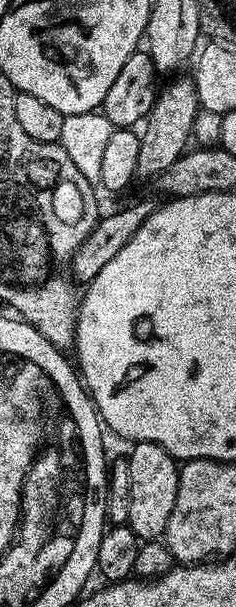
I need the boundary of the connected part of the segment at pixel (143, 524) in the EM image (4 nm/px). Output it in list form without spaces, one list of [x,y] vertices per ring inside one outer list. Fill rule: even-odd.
[[[150,442],[132,443],[133,451],[127,454],[131,468],[131,496],[129,497],[129,521],[127,525],[139,540],[157,540],[164,535],[167,520],[175,508],[175,496],[179,492],[179,462],[171,457],[167,448]]]

